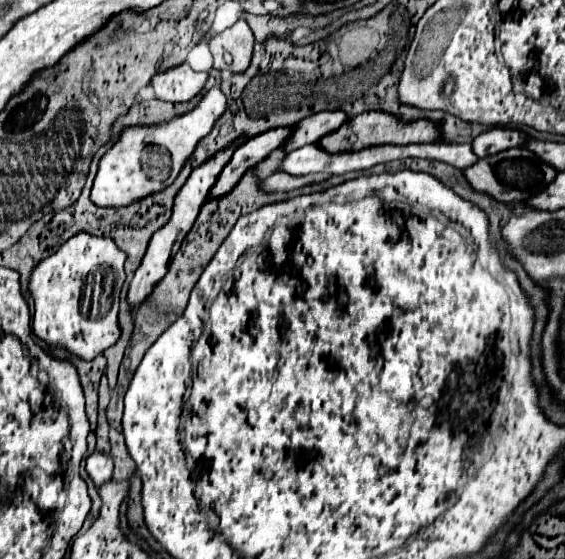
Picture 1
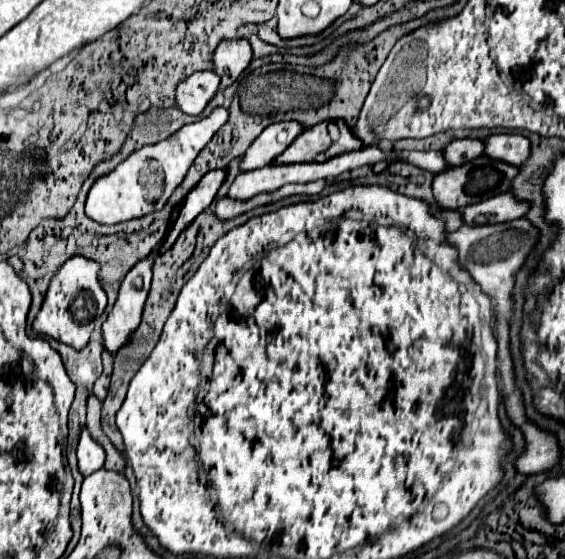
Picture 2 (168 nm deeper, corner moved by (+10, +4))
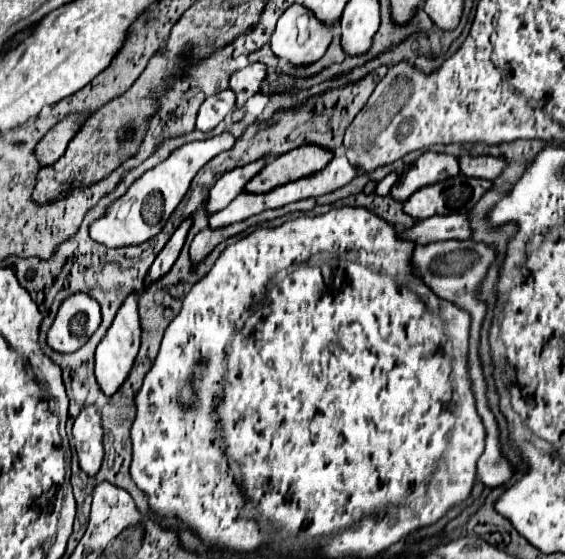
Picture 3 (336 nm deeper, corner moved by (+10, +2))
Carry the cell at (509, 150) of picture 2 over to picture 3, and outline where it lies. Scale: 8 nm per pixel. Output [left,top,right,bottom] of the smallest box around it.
[459,156,505,180]

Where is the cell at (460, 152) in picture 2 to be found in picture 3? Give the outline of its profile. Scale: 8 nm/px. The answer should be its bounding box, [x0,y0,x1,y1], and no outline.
[391,152,459,202]

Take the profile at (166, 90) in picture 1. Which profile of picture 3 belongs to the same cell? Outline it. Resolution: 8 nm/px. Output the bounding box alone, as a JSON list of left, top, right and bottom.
[197,90,235,132]

